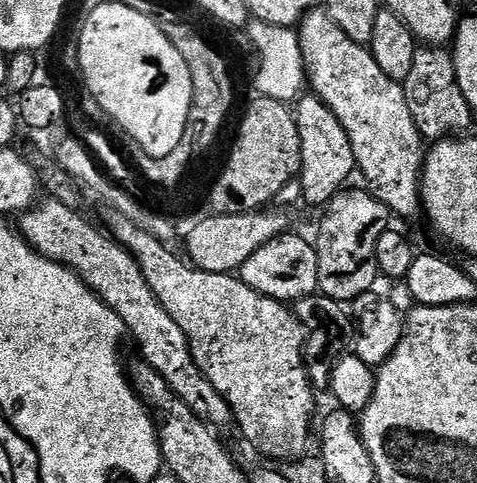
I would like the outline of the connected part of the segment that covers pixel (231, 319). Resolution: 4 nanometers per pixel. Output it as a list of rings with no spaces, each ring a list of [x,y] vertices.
[[[112,215],[110,235],[115,243],[130,252],[139,263],[145,282],[153,294],[169,310],[169,314],[191,342],[191,353],[197,366],[209,378],[209,382],[227,399],[234,423],[239,423],[243,436],[263,456],[271,460],[295,462],[308,455],[307,443],[311,440],[311,415],[315,412],[315,396],[311,393],[311,380],[303,365],[305,357],[305,329],[298,315],[291,312],[282,300],[263,296],[257,290],[245,286],[238,275],[226,272],[206,272],[192,266],[182,255],[174,256],[168,245],[152,232],[146,232],[128,216]]]

